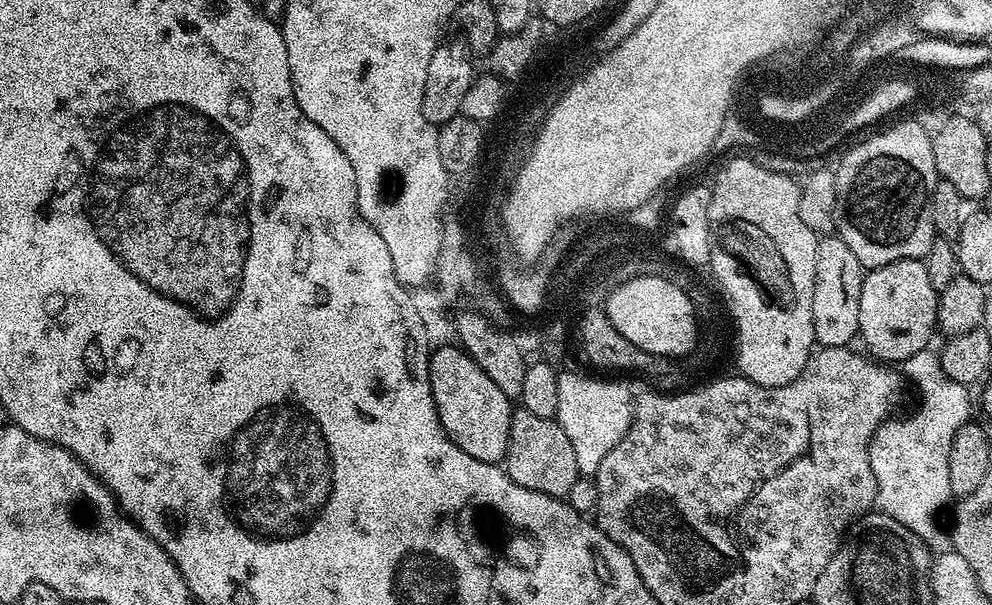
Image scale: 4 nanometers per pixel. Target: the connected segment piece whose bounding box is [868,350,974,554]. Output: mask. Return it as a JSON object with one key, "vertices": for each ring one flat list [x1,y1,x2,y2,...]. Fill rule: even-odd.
{"vertices":[[925,350,910,354,902,362,902,372,920,395,920,405,913,416,901,420,885,419,876,428,868,447,870,470,874,470,876,483,875,507,884,515,902,522,923,542,924,547,939,554,949,551,950,536,936,525,936,515,950,500,950,446,954,434,963,424,969,423,974,400,968,397,969,389,954,382,940,368,940,358,935,351]]}

